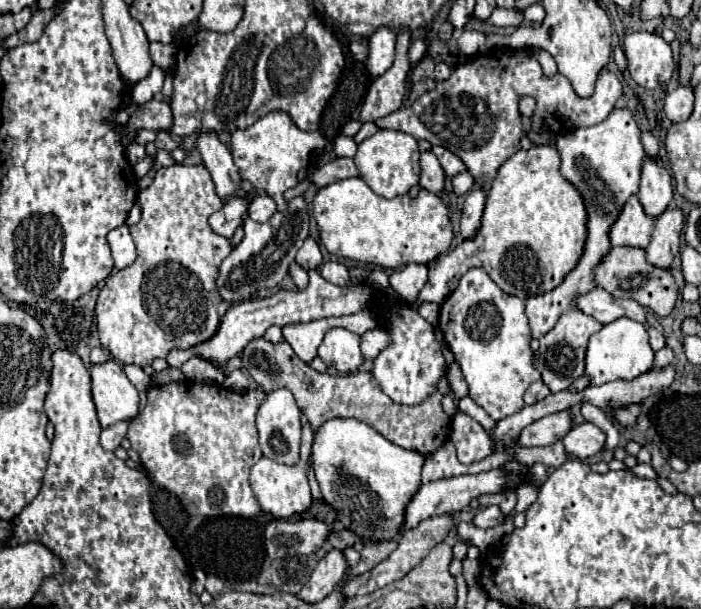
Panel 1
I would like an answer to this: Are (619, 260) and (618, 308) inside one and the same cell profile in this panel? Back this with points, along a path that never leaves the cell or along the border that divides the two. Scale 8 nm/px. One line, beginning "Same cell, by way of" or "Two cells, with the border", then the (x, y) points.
Two cells, with the border (596, 286), (602, 287), (615, 297), (634, 299), (639, 305), (646, 307), (649, 311)

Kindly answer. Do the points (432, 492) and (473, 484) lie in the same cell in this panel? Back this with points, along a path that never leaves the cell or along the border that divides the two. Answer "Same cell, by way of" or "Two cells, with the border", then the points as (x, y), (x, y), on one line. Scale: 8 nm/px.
Same cell, by way of (452, 485)

